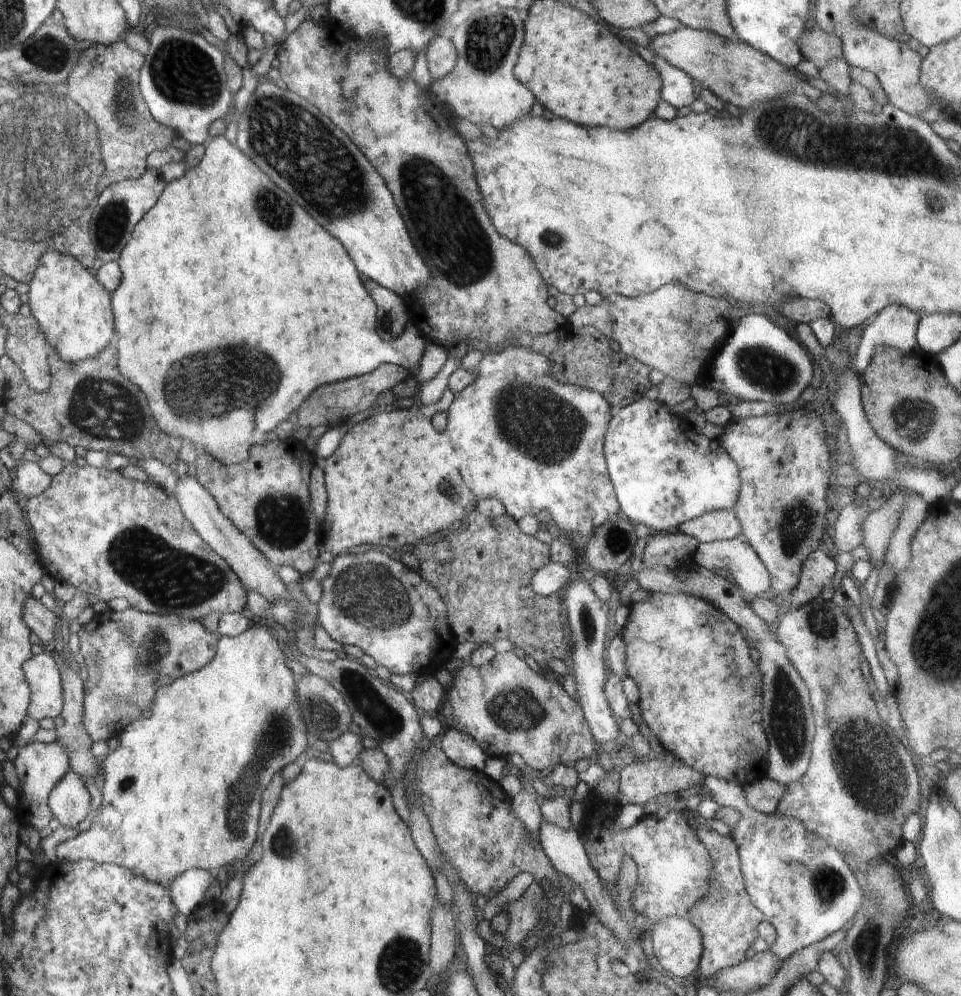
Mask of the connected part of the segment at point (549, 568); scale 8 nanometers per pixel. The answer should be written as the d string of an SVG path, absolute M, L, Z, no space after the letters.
M547 563L542 566L538 572L534 572L531 582L531 590L539 596L549 596L555 593L562 592L572 579L570 568L564 566Z

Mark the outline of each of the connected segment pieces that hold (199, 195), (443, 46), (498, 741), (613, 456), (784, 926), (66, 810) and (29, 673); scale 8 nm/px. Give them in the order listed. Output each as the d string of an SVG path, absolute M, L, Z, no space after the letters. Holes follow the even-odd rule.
M218 134L216 138L208 139L205 147L206 154L202 162L190 168L182 178L172 180L170 186L164 188L162 198L136 224L130 242L124 246L120 254L118 262L120 262L124 276L113 295L114 320L118 320L118 342L116 342L118 344L118 368L122 368L122 376L126 376L128 381L134 380L134 385L142 388L142 392L146 392L149 408L162 431L180 436L180 440L186 438L198 448L206 448L208 454L212 454L215 460L223 464L233 464L245 461L246 450L250 448L250 444L264 443L265 439L272 436L275 426L282 420L286 420L290 413L296 411L316 388L373 372L385 363L400 366L411 376L416 375L428 338L424 332L421 332L420 326L418 328L418 325L414 326L408 321L402 339L382 340L374 332L374 312L376 312L374 300L368 296L364 284L360 282L360 276L350 256L342 248L340 240L336 240L330 232L326 232L326 228L314 222L286 192L282 192L276 184L272 184L270 178L248 156L242 156L242 152L235 145L232 146L224 136ZM276 390L280 392L280 398L272 398Z
M435 35L428 44L426 58L432 82L446 77L457 64L457 53L450 39Z
M512 651L496 653L489 664L481 668L468 664L454 675L439 717L449 728L469 735L487 757L508 759L511 755L518 754L533 773L539 775L548 773L559 765L573 768L581 759L593 759L600 748L583 718L578 702L568 696L560 684L560 678L546 672L534 672L525 660L518 658Z
M643 396L629 406L611 416L605 435L605 462L608 474L614 484L615 498L619 510L634 524L646 524L652 534L674 533L682 530L682 524L713 509L733 509L737 504L741 481L737 465L721 446L720 438L714 439L706 450L700 450L698 444L688 436L690 426L684 424L683 416L676 414L667 405L646 400Z
M705 778L705 784L718 804L742 814L730 836L737 846L740 873L750 903L776 932L771 952L786 961L797 951L840 931L862 904L862 890L842 854L828 842L816 848L800 820L752 810L743 787L734 780Z
M70 770L53 789L49 804L60 824L74 828L88 814L90 794L80 776Z
M37 650L34 659L23 664L25 677L32 688L28 717L40 721L43 718L56 718L62 711L62 684L60 670L52 654Z

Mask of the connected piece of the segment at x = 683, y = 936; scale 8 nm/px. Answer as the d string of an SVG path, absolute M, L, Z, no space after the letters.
M667 917L656 922L647 934L647 946L656 966L663 972L678 978L692 978L696 975L702 957L703 945L700 932L688 918Z

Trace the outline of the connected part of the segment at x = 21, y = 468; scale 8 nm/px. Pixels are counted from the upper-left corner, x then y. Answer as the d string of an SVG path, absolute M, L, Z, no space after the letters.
M22 460L16 467L14 478L15 496L20 500L43 494L51 484L51 476L38 463Z

